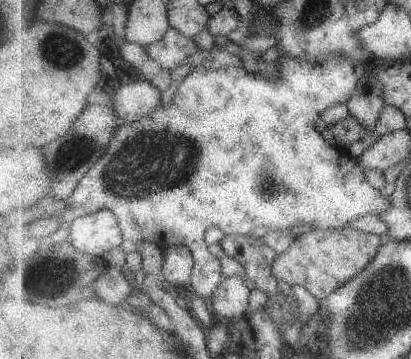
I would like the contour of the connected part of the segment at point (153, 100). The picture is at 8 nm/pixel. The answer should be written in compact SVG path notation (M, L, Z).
M135 81L124 84L119 90L112 94L113 106L122 117L123 123L137 122L154 112L162 103L162 90L158 89L152 82Z

